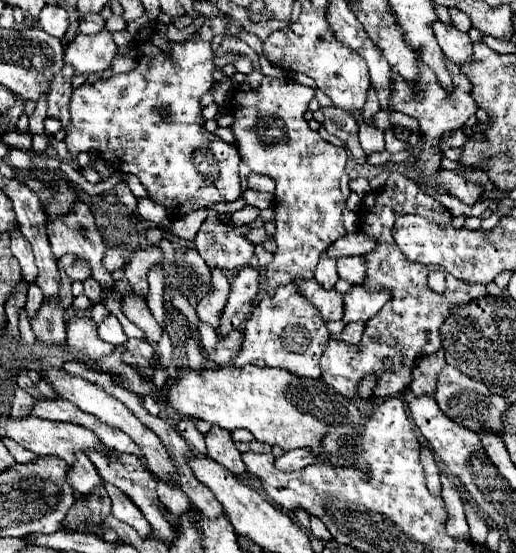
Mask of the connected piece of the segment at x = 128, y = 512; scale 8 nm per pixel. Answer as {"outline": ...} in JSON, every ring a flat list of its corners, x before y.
{"outline":[[106,483,106,491,108,491,108,495,110,495,110,499,112,499,112,515,116,517,116,519,120,519,120,521,124,521,124,523,128,523,128,525,132,525,138,533,140,533,140,537,150,537,150,523,146,521,146,517,142,515,142,511,130,501,130,497,126,497,120,489,116,489,114,485,110,485,110,483]]}

